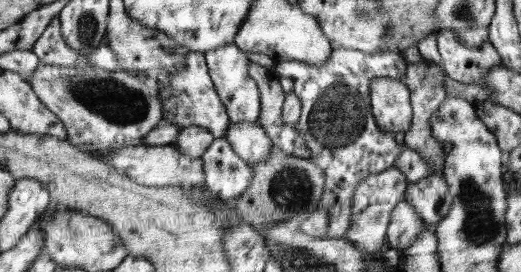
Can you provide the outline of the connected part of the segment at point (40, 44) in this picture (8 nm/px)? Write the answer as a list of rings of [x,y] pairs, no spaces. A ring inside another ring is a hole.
[[[57,19],[45,27],[45,30],[38,36],[31,49],[38,55],[41,64],[55,64],[67,67],[81,65],[79,53],[64,42]]]

